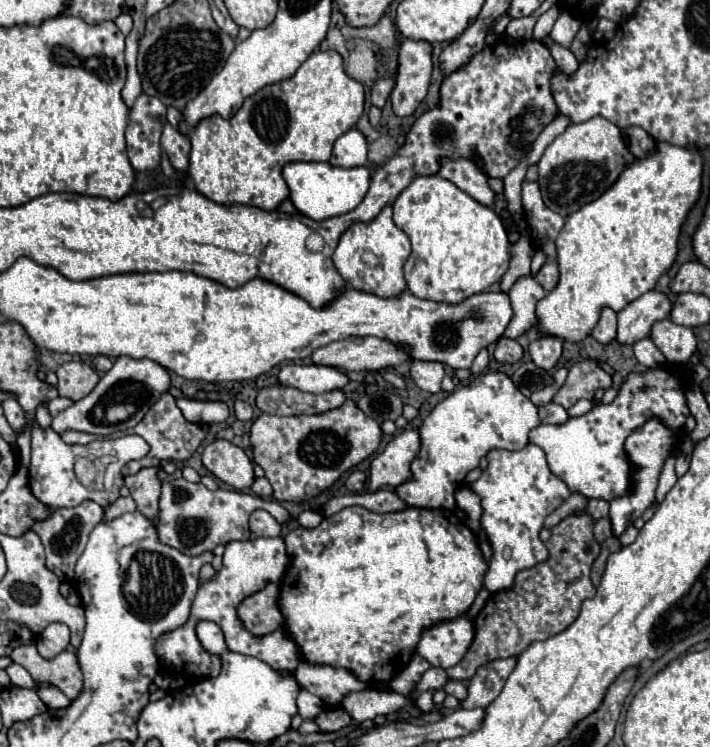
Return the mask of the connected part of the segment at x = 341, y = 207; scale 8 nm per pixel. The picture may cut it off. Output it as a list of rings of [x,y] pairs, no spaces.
[[[288,163],[282,169],[282,175],[290,187],[290,199],[296,205],[296,209],[314,221],[354,211],[362,203],[370,187],[368,167],[344,169],[344,167],[334,167],[330,163]]]

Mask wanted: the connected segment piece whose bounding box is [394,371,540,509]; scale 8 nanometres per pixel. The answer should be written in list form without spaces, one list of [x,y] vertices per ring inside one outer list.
[[[498,371],[482,373],[468,385],[452,391],[424,419],[420,427],[422,449],[412,461],[412,479],[394,491],[410,507],[452,509],[456,507],[454,491],[488,451],[524,449],[528,445],[528,433],[538,425],[536,405],[514,387],[508,375]]]

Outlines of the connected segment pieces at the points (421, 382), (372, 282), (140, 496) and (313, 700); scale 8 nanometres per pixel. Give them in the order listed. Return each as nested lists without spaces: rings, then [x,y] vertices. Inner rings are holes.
[[[412,361],[412,379],[422,391],[440,393],[442,379],[444,379],[444,367],[434,361]]]
[[[384,207],[374,221],[354,223],[354,227],[350,227],[342,235],[338,247],[332,255],[332,261],[334,261],[336,269],[340,271],[342,279],[346,281],[346,285],[350,285],[354,289],[360,289],[360,291],[376,293],[380,297],[394,297],[394,295],[398,295],[406,289],[404,263],[406,263],[408,257],[410,257],[410,239],[402,229],[398,229],[394,225],[392,207]],[[364,251],[372,251],[380,259],[380,265],[368,267],[362,261]]]
[[[146,467],[140,469],[136,475],[126,477],[126,487],[130,489],[130,495],[136,501],[138,511],[152,521],[156,521],[160,485],[162,479],[158,475],[158,467]]]
[[[302,689],[298,693],[296,703],[298,703],[298,713],[302,715],[302,719],[306,719],[306,717],[314,719],[322,711],[322,701],[316,695],[312,695],[310,691],[306,691],[306,689]]]

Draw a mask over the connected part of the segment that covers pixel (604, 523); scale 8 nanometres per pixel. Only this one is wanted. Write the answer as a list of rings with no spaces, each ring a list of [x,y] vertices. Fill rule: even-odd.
[[[598,519],[594,523],[594,537],[598,543],[604,543],[608,537],[612,537],[612,527],[608,519]]]

